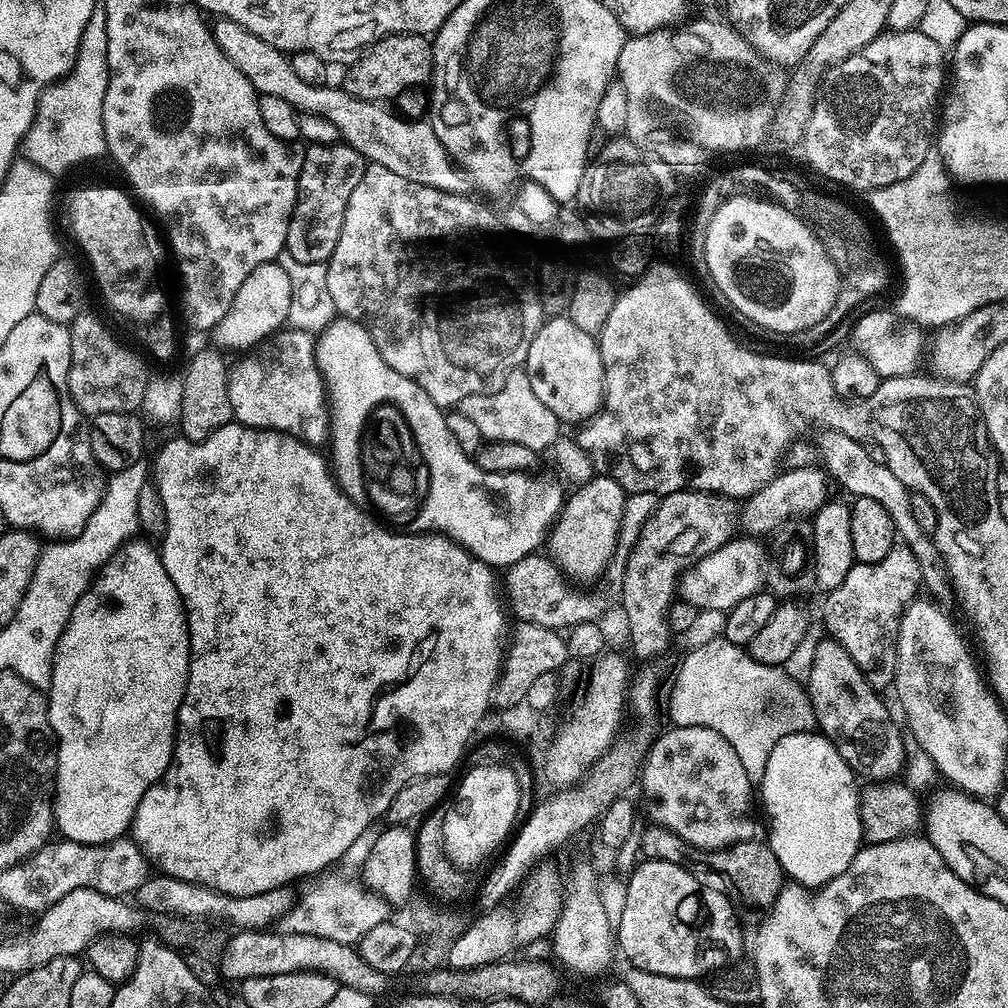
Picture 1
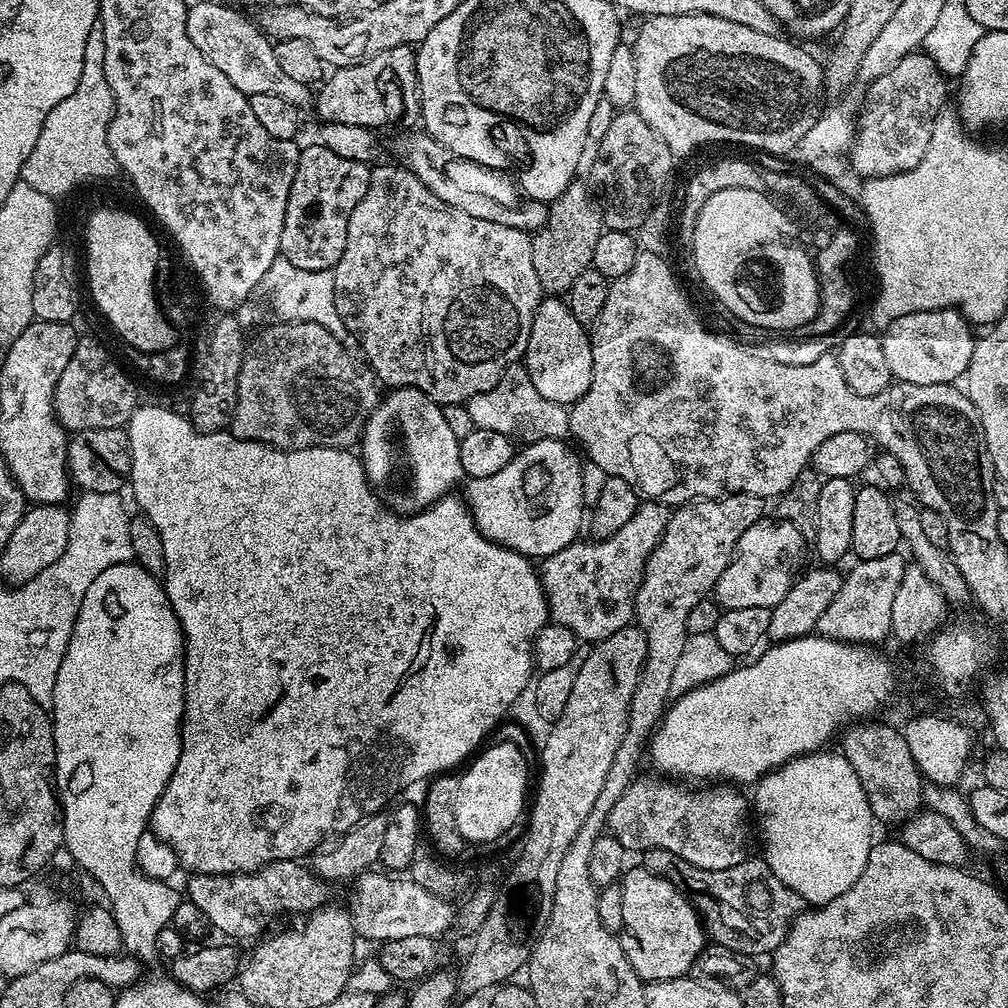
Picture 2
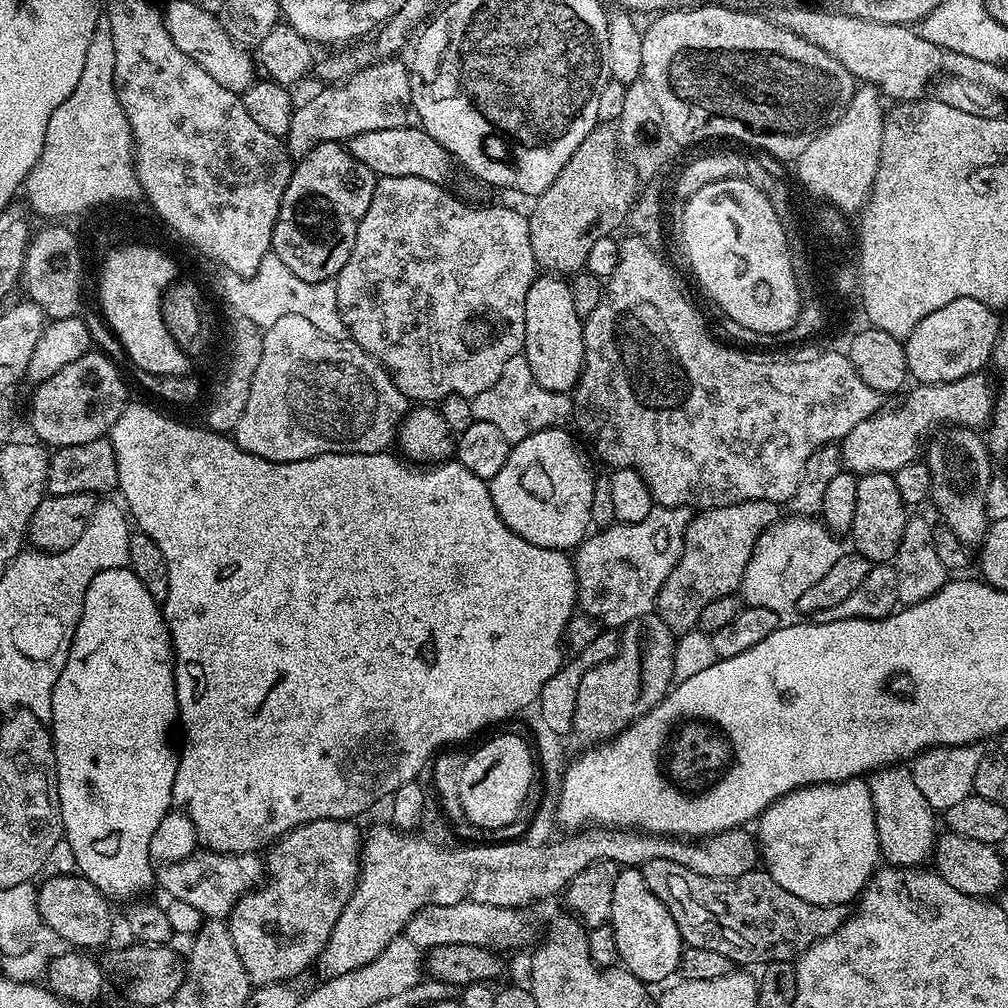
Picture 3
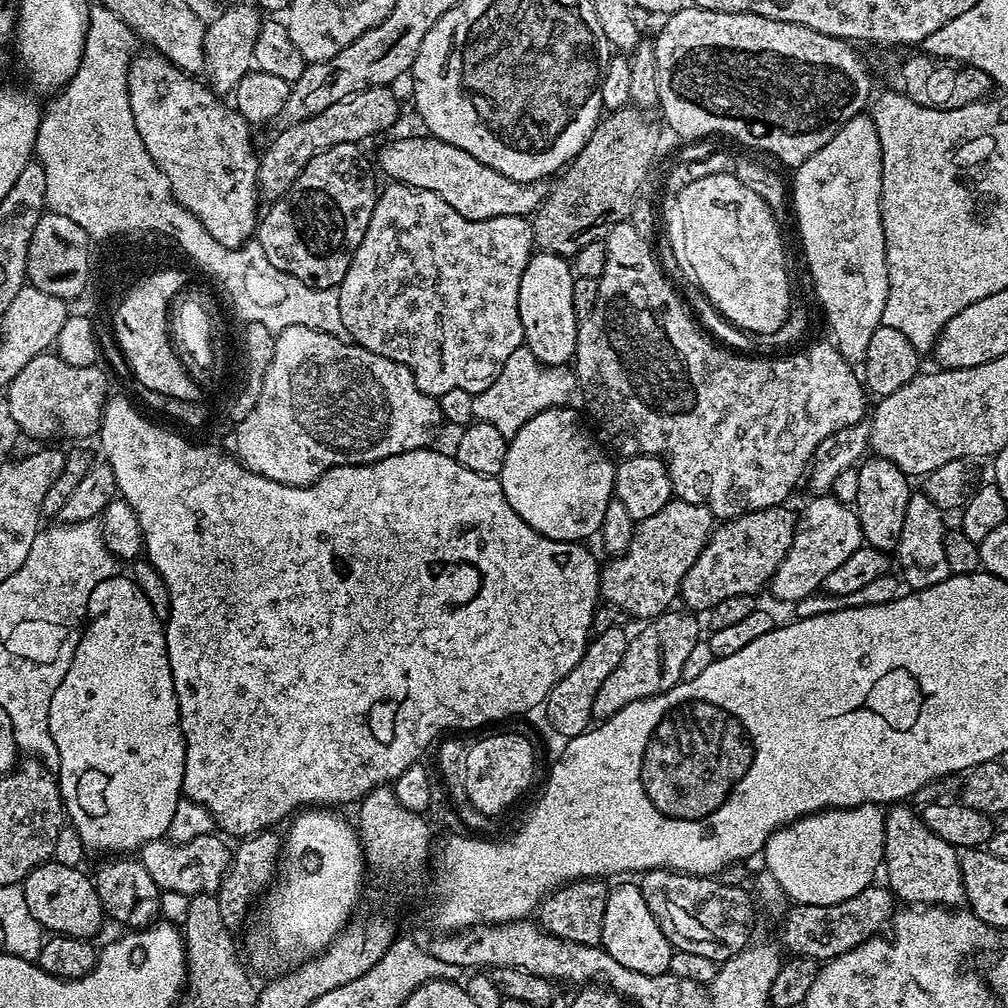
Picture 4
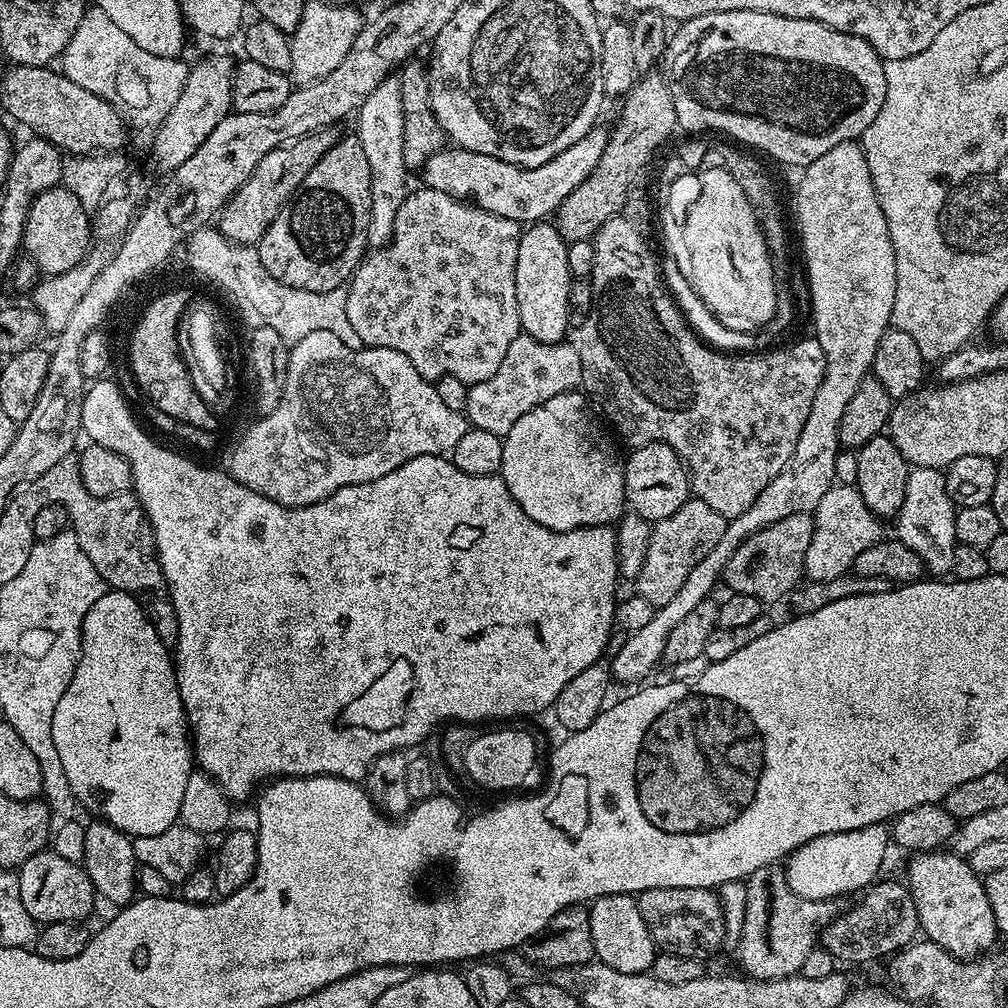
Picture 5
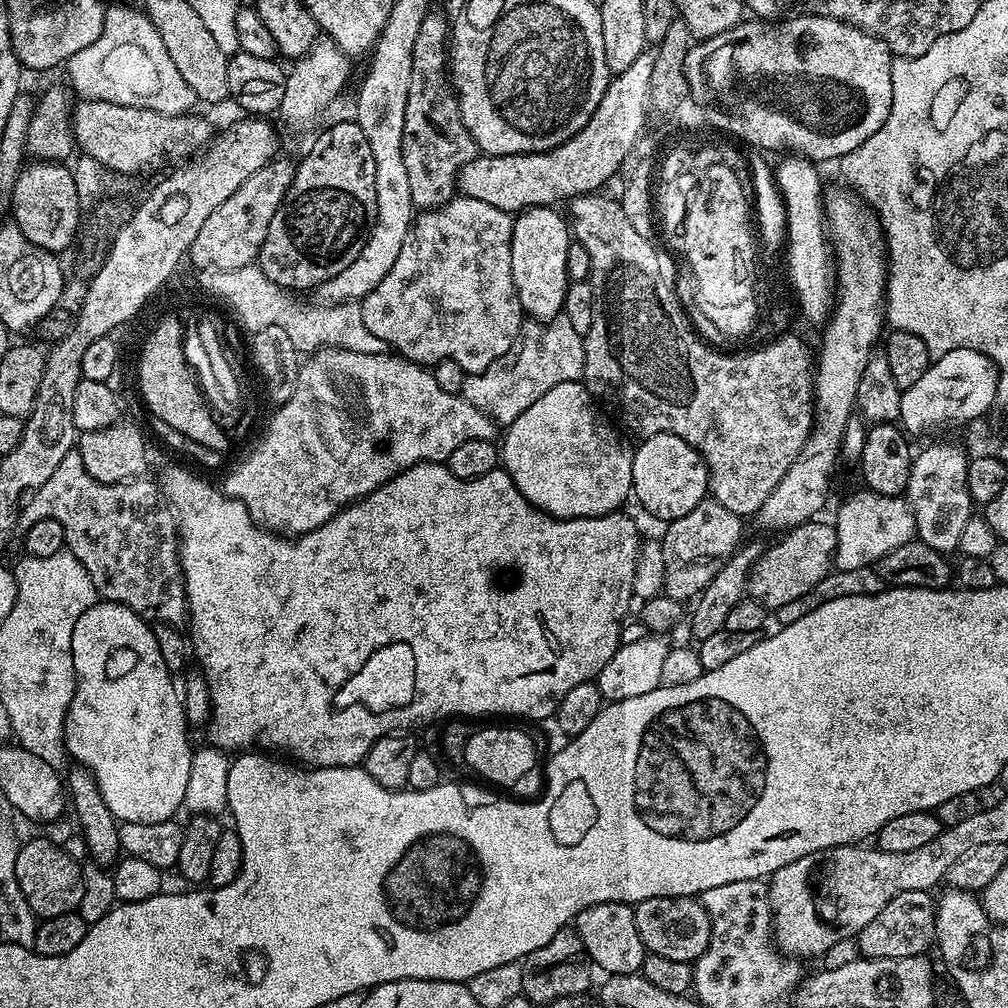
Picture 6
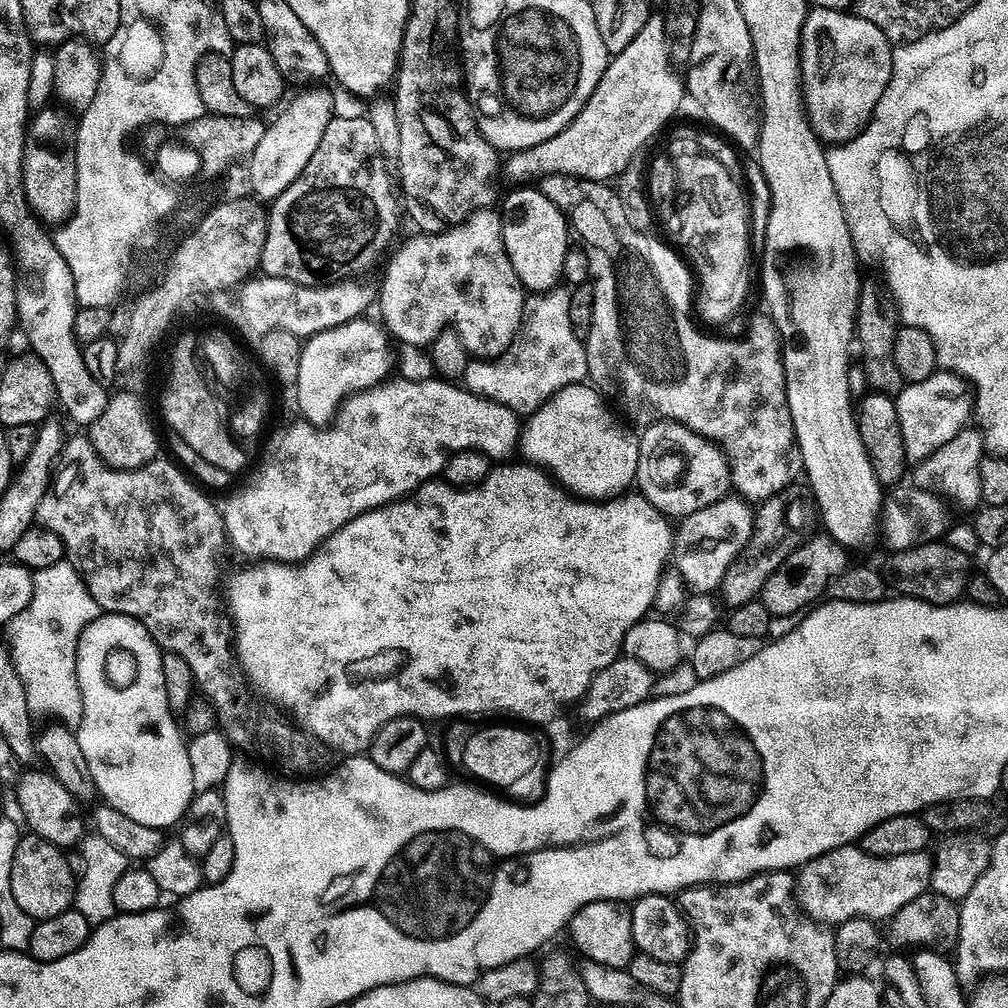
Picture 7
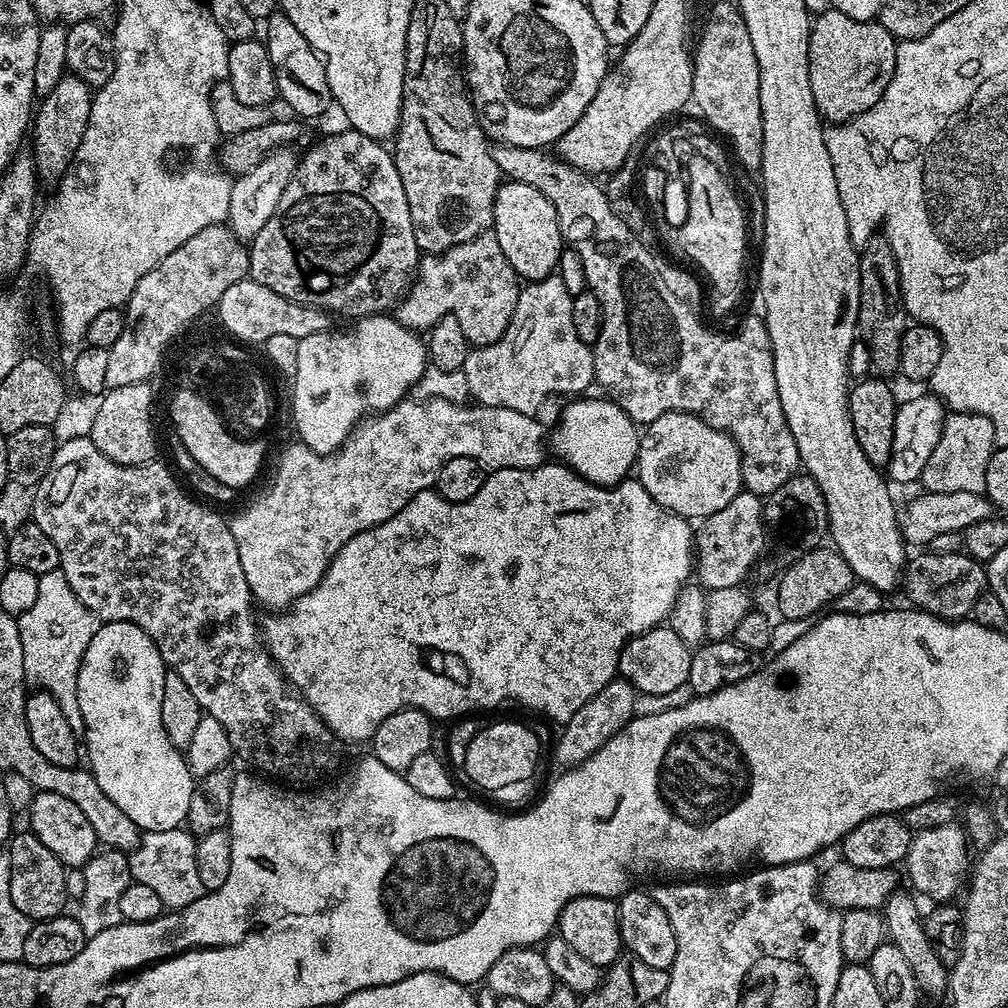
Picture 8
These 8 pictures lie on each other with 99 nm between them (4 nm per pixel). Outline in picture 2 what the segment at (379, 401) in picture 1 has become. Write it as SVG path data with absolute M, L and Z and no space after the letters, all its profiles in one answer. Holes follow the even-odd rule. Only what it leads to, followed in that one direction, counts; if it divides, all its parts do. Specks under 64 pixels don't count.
M393 388L381 399L360 435L358 455L364 464L368 483L378 490L381 497L400 500L396 492L400 492L400 488L412 488L412 513L420 512L439 497L449 495L455 489L452 487L462 480L460 440L446 423L443 407L416 388ZM536 440L533 444L524 444L513 460L502 466L502 470L498 470L498 474L490 474L490 478L467 481L466 503L471 508L474 522L484 537L510 550L521 552L523 556L529 558L558 554L558 550L576 543L581 535L580 527L583 524L585 527L586 524L586 505L582 498L580 469L582 460L575 447L572 449L564 446L566 446L564 440Z

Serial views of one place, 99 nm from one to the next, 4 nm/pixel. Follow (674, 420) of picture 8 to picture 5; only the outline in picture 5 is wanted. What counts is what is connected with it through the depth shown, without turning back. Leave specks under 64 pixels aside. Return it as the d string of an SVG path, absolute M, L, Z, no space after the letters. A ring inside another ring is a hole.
M653 442L631 449L623 461L624 499L627 507L649 522L659 522L670 518L690 498L688 469L670 446Z

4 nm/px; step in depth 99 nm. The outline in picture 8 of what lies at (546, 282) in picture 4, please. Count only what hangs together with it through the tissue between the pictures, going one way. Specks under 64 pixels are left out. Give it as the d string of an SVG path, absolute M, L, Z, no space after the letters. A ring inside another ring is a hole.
M517 180L501 183L494 198L491 231L496 233L498 246L502 246L502 254L506 254L506 262L514 266L521 281L541 280L557 271L560 256L566 247L564 235L558 226L554 206L542 194L538 194L534 186L526 186Z

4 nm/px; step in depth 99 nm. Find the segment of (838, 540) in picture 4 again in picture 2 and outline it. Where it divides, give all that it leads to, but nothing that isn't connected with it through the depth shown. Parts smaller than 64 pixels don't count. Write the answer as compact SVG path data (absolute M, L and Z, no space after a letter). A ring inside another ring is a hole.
M761 518L742 534L731 562L722 570L714 589L714 599L721 609L742 606L773 608L792 588L797 579L796 559L806 548L802 534L789 521Z

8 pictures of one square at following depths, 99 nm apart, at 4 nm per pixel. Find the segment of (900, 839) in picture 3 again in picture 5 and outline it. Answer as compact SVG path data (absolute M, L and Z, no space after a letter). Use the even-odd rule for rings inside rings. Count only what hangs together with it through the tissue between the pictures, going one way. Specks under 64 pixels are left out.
M937 850L913 855L909 860L912 861L908 864L906 883L909 894L914 898L914 906L918 910L920 932L942 950L946 950L951 956L957 956L962 961L991 953L998 939L996 919L986 898L983 879L976 875L967 859L948 850Z

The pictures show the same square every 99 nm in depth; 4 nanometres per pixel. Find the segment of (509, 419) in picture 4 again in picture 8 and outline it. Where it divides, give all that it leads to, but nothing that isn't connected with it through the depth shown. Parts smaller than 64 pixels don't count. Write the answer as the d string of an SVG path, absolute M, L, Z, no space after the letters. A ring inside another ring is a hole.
M558 274L525 283L523 287L521 287L520 293L518 294L518 306L514 306L512 321L506 326L502 338L493 344L481 344L473 347L471 351L469 351L466 362L464 363L462 371L466 374L466 382L470 382L468 395L475 403L494 406L495 408L505 408L506 410L518 410L518 414L530 416L539 413L539 408L542 407L551 396L556 396L559 392L564 395L564 398L572 398L577 394L587 393L584 391L590 386L593 387L596 378L594 358L592 357L591 347L586 342L582 342L582 338L578 338L578 333L574 330L574 318L570 318L572 298L573 296L566 290L566 286L562 286L562 278Z

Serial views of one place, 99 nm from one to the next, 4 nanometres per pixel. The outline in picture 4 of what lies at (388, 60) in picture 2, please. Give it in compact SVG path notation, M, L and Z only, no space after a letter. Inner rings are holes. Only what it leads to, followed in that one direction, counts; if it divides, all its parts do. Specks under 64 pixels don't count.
M388 86L367 88L358 94L350 94L334 106L326 106L318 114L305 120L289 123L272 140L268 149L263 149L260 159L260 190L265 197L283 198L292 189L298 174L318 154L339 144L360 144L375 132L384 132L400 116L400 104L396 101L393 89Z

